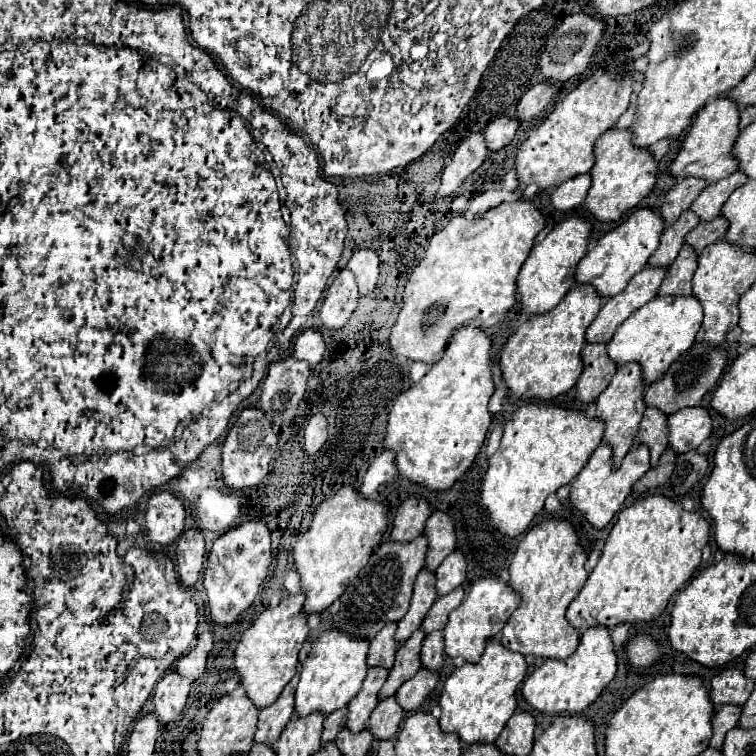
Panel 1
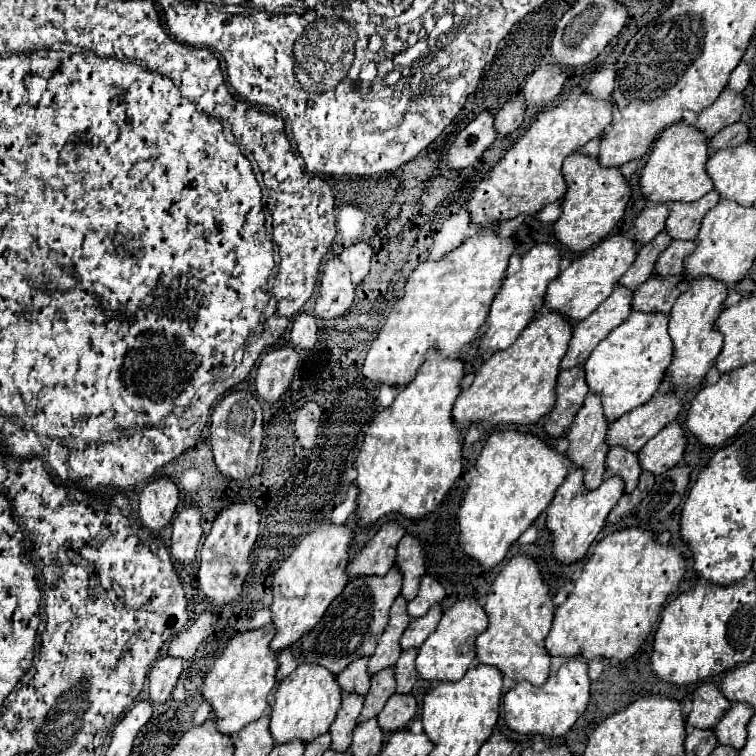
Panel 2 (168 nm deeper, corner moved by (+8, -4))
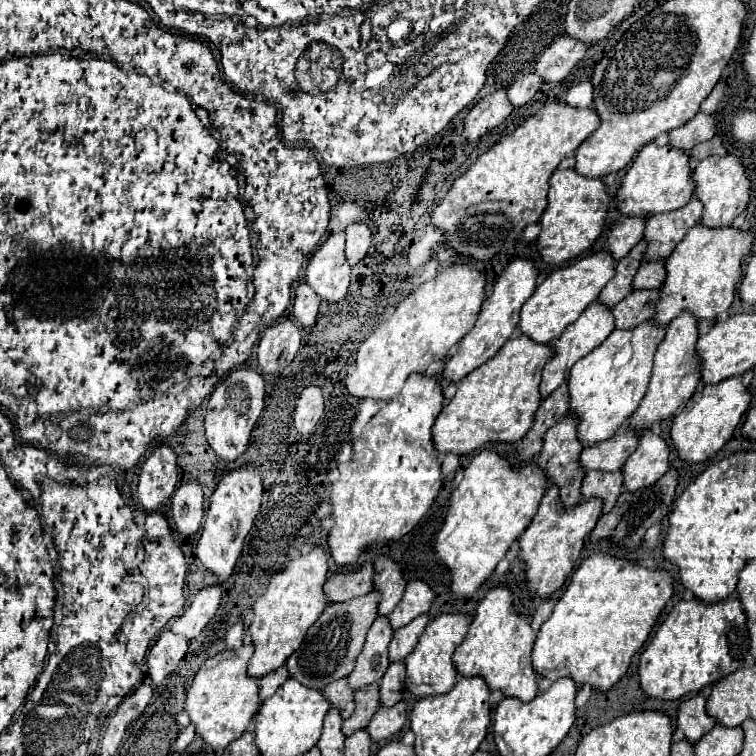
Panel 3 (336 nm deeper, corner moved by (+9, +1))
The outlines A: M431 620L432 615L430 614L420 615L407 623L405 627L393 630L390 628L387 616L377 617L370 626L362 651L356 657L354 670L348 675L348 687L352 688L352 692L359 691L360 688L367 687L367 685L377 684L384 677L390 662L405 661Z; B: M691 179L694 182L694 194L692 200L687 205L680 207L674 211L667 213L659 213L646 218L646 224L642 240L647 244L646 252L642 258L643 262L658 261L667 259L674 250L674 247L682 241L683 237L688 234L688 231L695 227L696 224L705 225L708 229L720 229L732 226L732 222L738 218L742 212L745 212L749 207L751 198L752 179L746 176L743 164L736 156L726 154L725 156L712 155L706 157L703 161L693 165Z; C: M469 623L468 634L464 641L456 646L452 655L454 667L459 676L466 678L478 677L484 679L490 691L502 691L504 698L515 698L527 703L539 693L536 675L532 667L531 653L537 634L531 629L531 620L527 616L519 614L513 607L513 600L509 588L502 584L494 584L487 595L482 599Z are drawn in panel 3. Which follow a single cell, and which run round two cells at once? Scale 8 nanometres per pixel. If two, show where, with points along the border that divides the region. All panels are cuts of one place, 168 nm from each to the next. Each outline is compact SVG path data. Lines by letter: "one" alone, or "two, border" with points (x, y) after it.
A: two, border (394, 630), (387, 645), (387, 658), (391, 661)
B: two, border (693, 196), (702, 205), (699, 223)
C: one

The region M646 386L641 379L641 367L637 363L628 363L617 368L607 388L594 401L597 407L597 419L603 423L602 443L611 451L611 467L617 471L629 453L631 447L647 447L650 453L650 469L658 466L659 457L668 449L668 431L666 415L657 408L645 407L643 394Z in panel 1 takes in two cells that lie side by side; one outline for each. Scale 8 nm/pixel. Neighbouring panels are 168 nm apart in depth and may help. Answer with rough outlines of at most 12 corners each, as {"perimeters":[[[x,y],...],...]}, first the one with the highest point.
{"perimeters":[[[641,367],[617,368],[594,401],[617,471],[646,407]],[[646,407],[632,447],[647,447],[650,469],[668,449],[666,415]]]}

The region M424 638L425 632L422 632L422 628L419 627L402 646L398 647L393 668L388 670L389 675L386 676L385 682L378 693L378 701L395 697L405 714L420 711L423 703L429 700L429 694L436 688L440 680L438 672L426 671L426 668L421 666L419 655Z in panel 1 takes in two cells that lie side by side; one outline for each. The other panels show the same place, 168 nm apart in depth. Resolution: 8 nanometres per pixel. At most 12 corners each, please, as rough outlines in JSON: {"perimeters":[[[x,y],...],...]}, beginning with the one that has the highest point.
{"perimeters":[[[419,627],[398,647],[378,701],[395,697],[399,687],[422,668],[425,632]],[[420,668],[395,693],[405,714],[422,709],[440,674]]]}

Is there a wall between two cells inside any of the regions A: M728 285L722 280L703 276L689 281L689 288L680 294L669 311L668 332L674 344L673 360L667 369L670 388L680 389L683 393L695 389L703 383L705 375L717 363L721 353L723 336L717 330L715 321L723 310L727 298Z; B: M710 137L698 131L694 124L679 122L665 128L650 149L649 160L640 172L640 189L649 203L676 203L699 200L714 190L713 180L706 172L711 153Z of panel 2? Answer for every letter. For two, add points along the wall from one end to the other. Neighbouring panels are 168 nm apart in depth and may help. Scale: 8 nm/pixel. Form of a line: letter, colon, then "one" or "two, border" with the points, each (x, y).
A: one
B: one

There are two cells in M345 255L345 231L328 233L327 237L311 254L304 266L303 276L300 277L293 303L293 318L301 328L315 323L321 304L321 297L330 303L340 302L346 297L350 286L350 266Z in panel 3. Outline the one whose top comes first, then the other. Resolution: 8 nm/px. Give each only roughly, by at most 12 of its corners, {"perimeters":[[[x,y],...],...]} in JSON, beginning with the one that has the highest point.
{"perimeters":[[[345,231],[328,233],[303,277],[330,303],[346,297]],[[300,277],[293,318],[302,329],[312,326],[321,297]]]}

